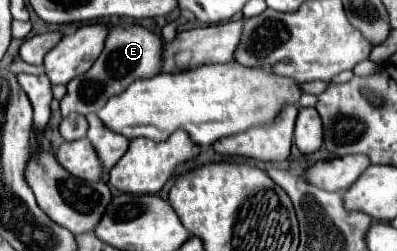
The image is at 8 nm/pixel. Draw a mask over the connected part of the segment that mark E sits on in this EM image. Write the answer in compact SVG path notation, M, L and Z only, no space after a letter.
M112 25L106 39L106 47L96 59L96 63L84 75L74 77L68 83L68 93L60 101L62 117L66 117L68 113L98 113L110 97L120 95L130 83L138 79L150 79L152 75L160 73L160 53L162 41L152 31L140 25Z

